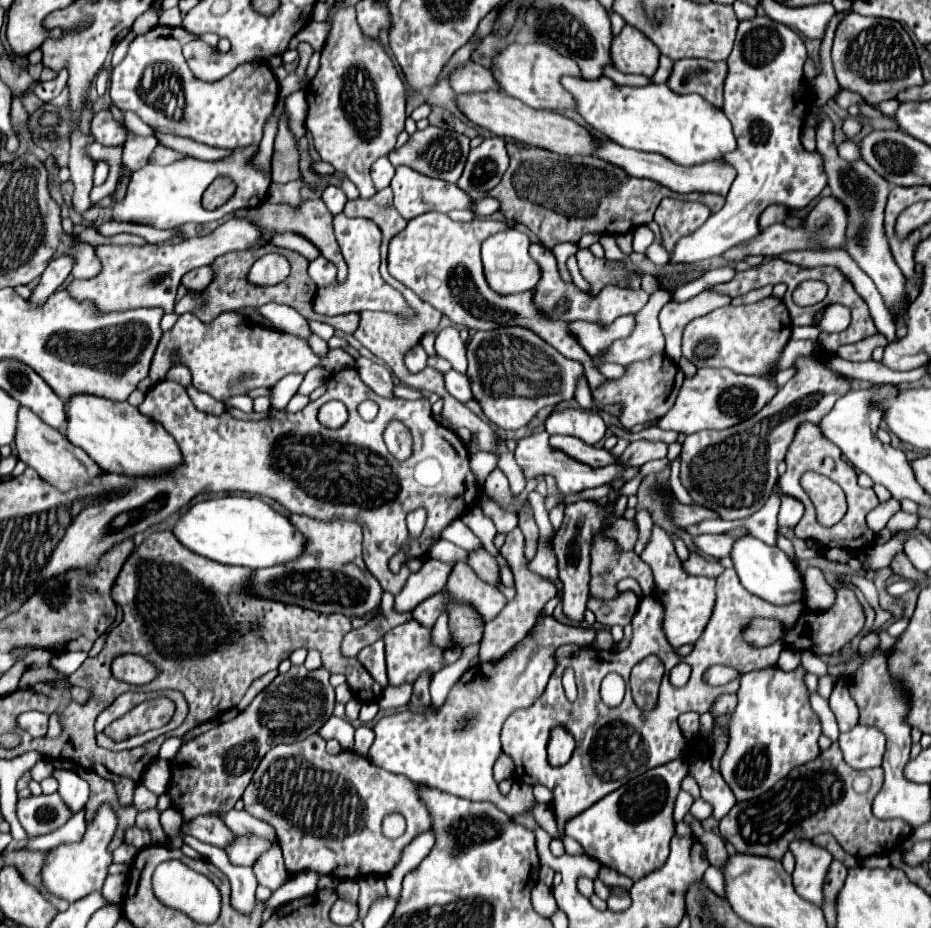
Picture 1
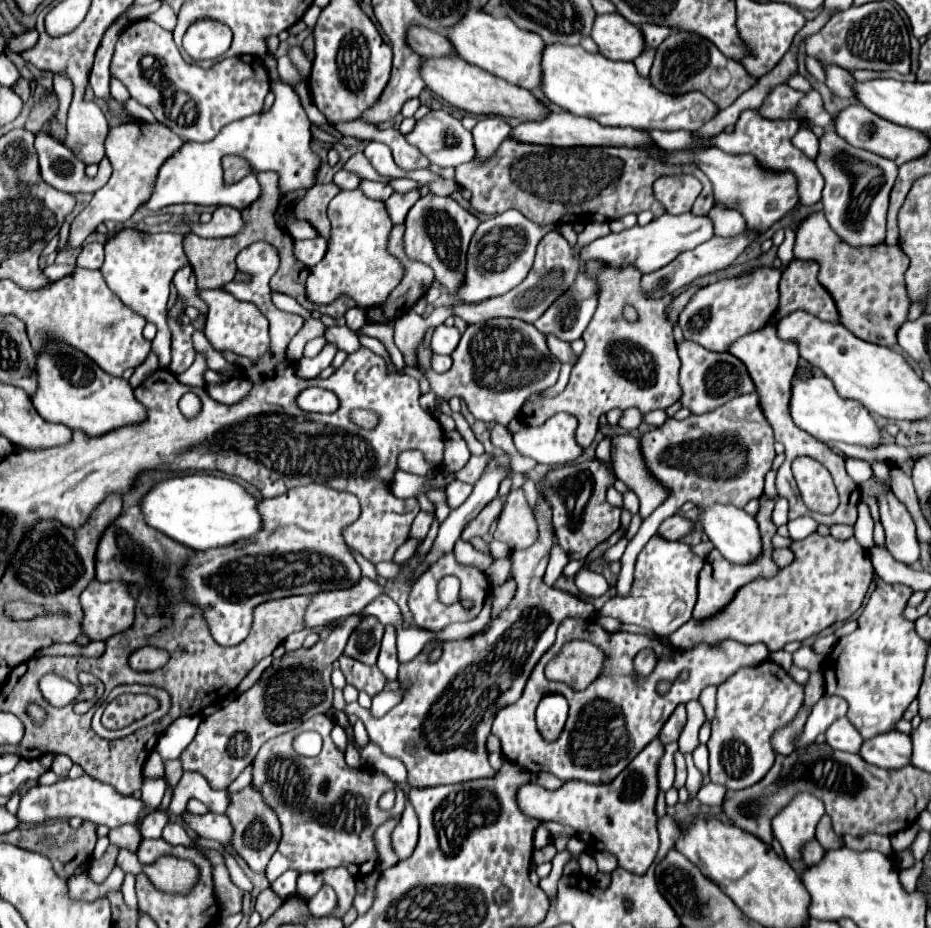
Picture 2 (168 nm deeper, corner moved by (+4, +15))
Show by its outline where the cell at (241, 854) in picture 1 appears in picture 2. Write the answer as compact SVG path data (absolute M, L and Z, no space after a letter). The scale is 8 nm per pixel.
M182 812L180 818L184 820L184 824L194 830L200 838L208 838L208 840L216 840L220 844L230 844L230 836L232 836L232 824L228 822L228 818L224 814L214 814L208 812L204 816L192 814L192 812Z

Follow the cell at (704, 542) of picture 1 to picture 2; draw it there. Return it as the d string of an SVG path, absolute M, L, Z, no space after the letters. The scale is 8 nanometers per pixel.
M676 514L676 516L670 516L666 518L660 528L658 528L658 536L660 538L666 538L666 540L680 540L684 534L688 534L690 530L694 530L694 522Z

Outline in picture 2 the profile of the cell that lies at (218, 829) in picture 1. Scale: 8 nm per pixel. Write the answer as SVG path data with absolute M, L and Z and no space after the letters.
M82 774L76 780L64 780L56 782L52 786L34 786L30 788L20 802L20 820L26 824L40 824L52 818L72 818L80 816L84 820L90 820L94 824L106 824L108 828L116 828L122 824L136 824L138 816L142 812L142 802L132 796L118 794L112 786L96 782L94 778L88 778Z

